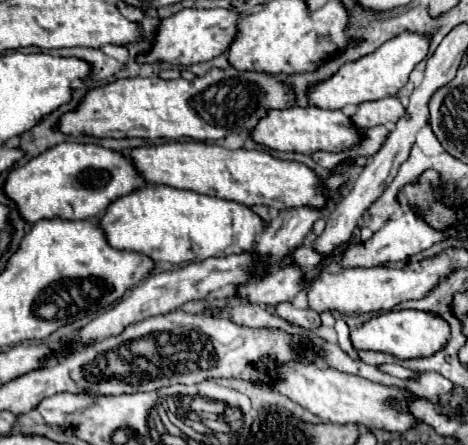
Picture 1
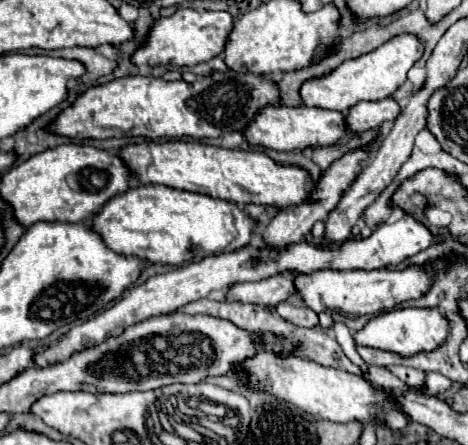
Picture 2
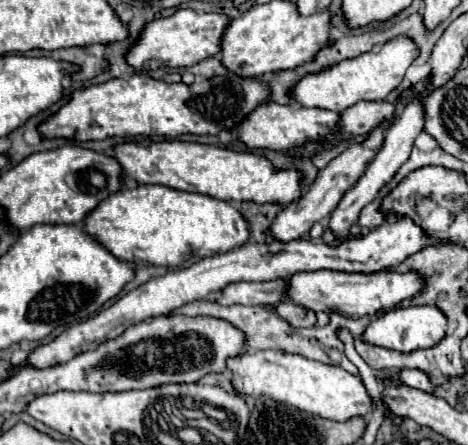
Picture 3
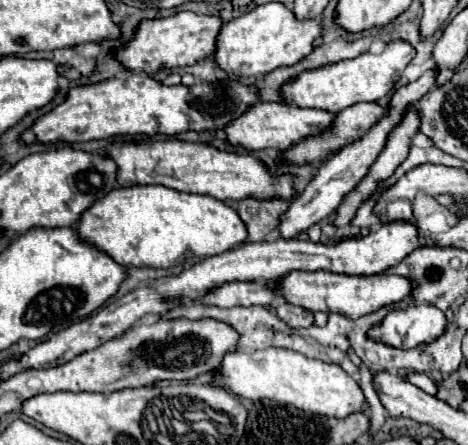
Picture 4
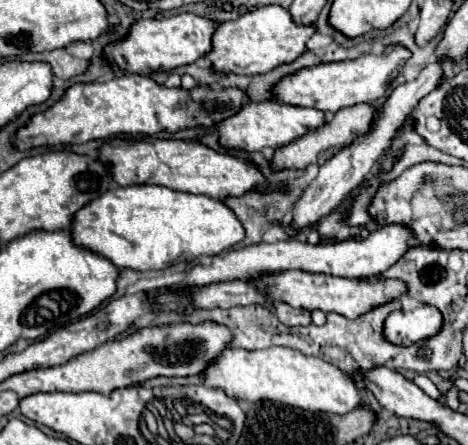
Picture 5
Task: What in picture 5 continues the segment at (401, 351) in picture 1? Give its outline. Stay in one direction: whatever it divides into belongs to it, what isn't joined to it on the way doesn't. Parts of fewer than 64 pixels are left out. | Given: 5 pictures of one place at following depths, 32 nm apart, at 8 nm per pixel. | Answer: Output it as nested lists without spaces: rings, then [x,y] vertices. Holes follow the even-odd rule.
[[[422,304],[410,312],[396,310],[384,322],[384,338],[400,346],[416,344],[428,336],[436,336],[436,332],[442,328],[442,322],[444,318],[440,316],[440,310],[428,304]]]

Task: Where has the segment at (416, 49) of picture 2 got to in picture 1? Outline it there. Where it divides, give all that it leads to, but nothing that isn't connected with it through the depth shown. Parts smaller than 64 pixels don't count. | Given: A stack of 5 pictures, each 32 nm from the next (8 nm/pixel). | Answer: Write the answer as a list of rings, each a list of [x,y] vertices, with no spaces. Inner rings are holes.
[[[402,32],[396,38],[382,44],[374,54],[344,64],[330,80],[310,88],[308,90],[310,104],[328,110],[340,110],[346,104],[362,104],[394,96],[408,82],[408,76],[416,68],[416,64],[428,56],[428,48],[430,48],[430,36],[418,32]]]

